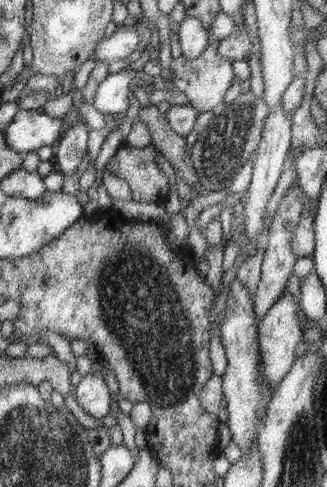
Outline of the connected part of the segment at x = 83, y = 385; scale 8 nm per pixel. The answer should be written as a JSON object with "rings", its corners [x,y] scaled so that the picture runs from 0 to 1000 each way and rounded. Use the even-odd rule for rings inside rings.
{"rings":[[[269,768],[245,780],[226,799],[235,832],[257,850],[309,860],[339,844],[336,801],[306,768]]]}

